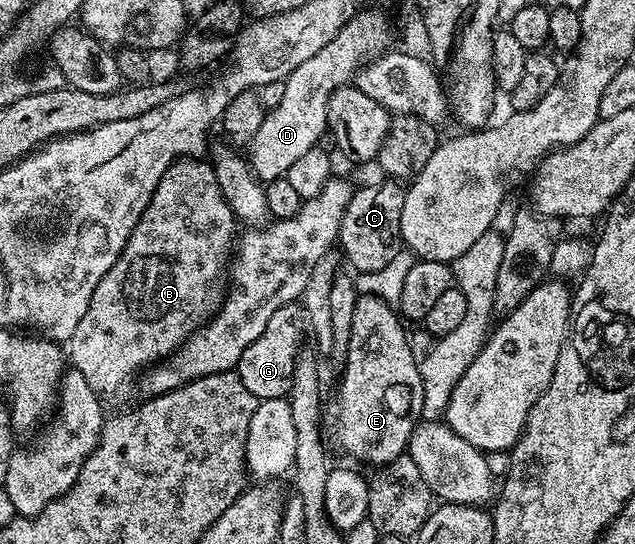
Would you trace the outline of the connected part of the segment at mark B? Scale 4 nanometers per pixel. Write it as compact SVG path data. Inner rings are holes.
M183 158L175 160L172 166L168 166L168 170L164 170L164 178L160 178L160 182L140 218L140 222L136 222L136 230L132 230L128 242L124 246L120 258L116 258L112 270L108 270L108 274L104 274L104 278L100 278L100 286L96 286L96 290L88 302L88 311L85 312L84 318L80 318L80 326L76 326L76 334L72 334L68 341L68 347L70 347L70 352L68 348L69 363L84 374L88 386L92 386L92 390L98 393L99 397L107 398L106 396L112 395L113 392L120 391L134 375L137 377L143 370L149 369L151 366L173 356L178 351L179 344L183 344L193 332L197 332L210 319L216 308L214 287L217 286L218 279L221 276L223 279L228 268L228 261L232 256L232 249L236 244L234 227L236 227L234 212L228 206L228 202L220 190L218 176L214 173L213 163L202 158Z

